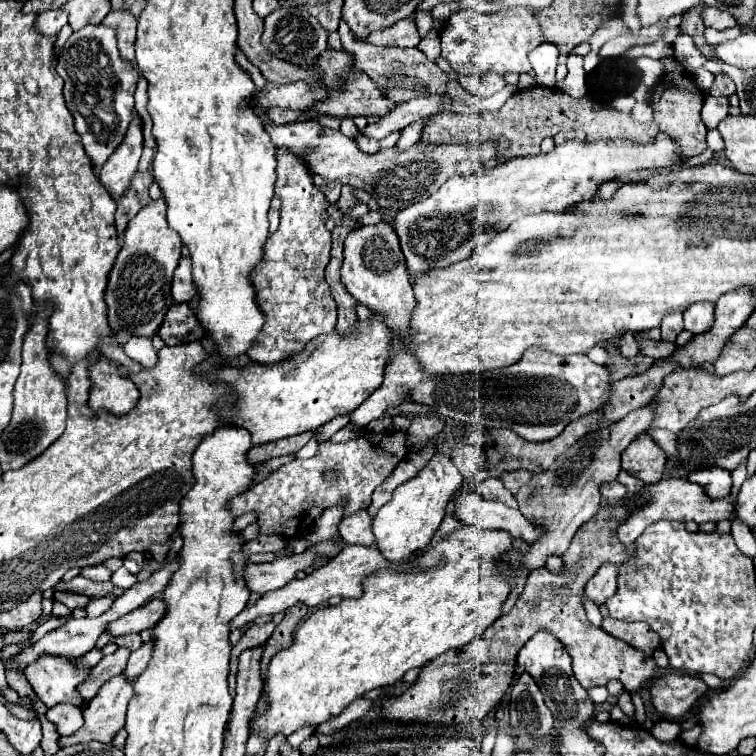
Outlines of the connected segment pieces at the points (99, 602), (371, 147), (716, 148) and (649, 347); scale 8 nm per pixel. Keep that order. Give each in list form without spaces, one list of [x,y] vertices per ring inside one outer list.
[[[109,597],[91,598],[85,611],[87,616],[95,618],[106,612],[112,604],[112,600]]]
[[[358,136],[358,146],[362,152],[366,154],[376,154],[380,150],[380,142],[378,140],[372,140],[372,138],[366,138],[366,136]]]
[[[717,129],[709,130],[706,137],[707,148],[713,152],[720,152],[724,149],[724,141]]]
[[[650,340],[640,342],[640,352],[648,354],[652,358],[664,358],[670,352],[674,352],[675,348],[676,345],[674,343],[666,344],[666,342],[650,342]]]

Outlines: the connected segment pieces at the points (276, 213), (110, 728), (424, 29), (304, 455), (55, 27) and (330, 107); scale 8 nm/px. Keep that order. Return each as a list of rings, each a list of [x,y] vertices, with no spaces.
[[[278,196],[272,198],[270,212],[268,212],[268,220],[270,220],[270,232],[276,232],[278,220],[280,220],[280,198],[278,198]]]
[[[124,676],[108,680],[84,708],[82,728],[70,736],[60,736],[60,746],[84,744],[90,740],[112,742],[116,732],[124,728],[126,706],[132,696],[132,682],[128,682]]]
[[[418,12],[416,14],[416,26],[420,36],[426,36],[432,30],[432,16],[428,12]]]
[[[315,431],[313,437],[307,442],[307,444],[295,454],[296,458],[308,459],[317,454],[318,446],[319,446],[317,436],[318,436],[318,432]]]
[[[48,10],[48,12],[40,12],[34,20],[34,28],[42,34],[42,36],[56,36],[62,26],[66,26],[68,16],[64,14],[64,10]]]
[[[356,72],[348,74],[348,86],[340,90],[340,94],[332,94],[332,98],[326,98],[320,102],[320,106],[314,106],[318,114],[328,116],[376,116],[382,118],[384,114],[390,114],[400,102],[394,102],[388,98],[370,76]]]

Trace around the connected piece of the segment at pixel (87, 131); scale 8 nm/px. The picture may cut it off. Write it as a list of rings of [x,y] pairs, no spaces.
[[[102,24],[86,26],[74,32],[64,44],[64,50],[58,54],[56,70],[64,78],[64,98],[68,110],[74,116],[76,132],[80,134],[94,168],[102,168],[104,162],[108,162],[114,150],[122,144],[130,126],[134,90],[140,72],[118,56],[112,28]]]

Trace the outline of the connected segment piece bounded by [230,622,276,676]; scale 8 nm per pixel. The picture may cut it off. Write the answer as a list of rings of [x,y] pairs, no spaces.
[[[268,622],[268,624],[252,624],[250,628],[244,630],[242,638],[238,640],[238,644],[236,644],[234,650],[232,650],[232,658],[230,658],[230,674],[232,674],[232,676],[236,674],[236,666],[238,666],[238,656],[240,656],[240,652],[246,650],[246,648],[264,644],[264,642],[270,638],[270,634],[274,632],[274,626],[276,626],[274,622]]]

